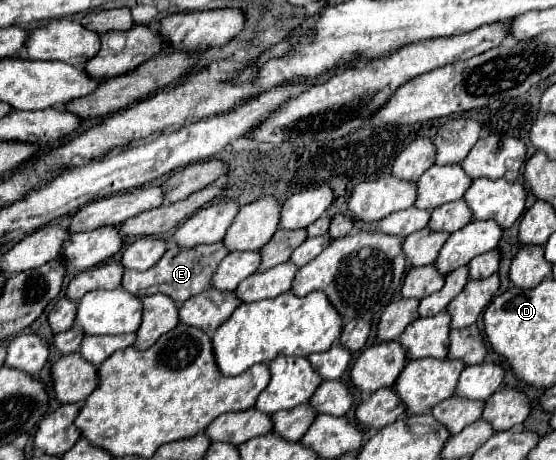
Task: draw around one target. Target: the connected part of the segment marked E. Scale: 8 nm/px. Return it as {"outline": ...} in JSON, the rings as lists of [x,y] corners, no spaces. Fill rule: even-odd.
{"outline":[[[215,242],[215,244],[199,244],[195,248],[179,248],[177,244],[171,244],[169,250],[165,252],[165,256],[149,270],[145,272],[137,272],[137,270],[127,270],[123,274],[123,282],[121,286],[131,292],[133,296],[151,296],[151,294],[167,294],[171,296],[175,302],[183,304],[187,298],[197,296],[205,290],[211,288],[211,280],[213,280],[213,272],[217,270],[217,266],[221,264],[221,260],[229,254],[229,248],[223,242]]]}

